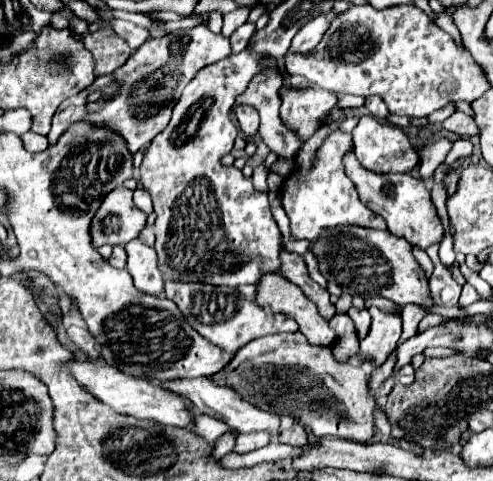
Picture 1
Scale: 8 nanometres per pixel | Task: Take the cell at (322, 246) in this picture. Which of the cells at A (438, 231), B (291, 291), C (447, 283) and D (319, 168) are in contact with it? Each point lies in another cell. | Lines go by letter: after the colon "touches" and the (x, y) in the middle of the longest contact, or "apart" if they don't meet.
A: touches (399, 237)
B: apart
C: touches (430, 292)
D: touches (346, 227)

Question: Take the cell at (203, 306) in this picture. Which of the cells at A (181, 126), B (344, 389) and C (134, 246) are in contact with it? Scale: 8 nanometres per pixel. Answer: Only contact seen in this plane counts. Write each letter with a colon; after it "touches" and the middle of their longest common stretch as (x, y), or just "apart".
A: touches (199, 282)
B: touches (266, 335)
C: touches (163, 285)

